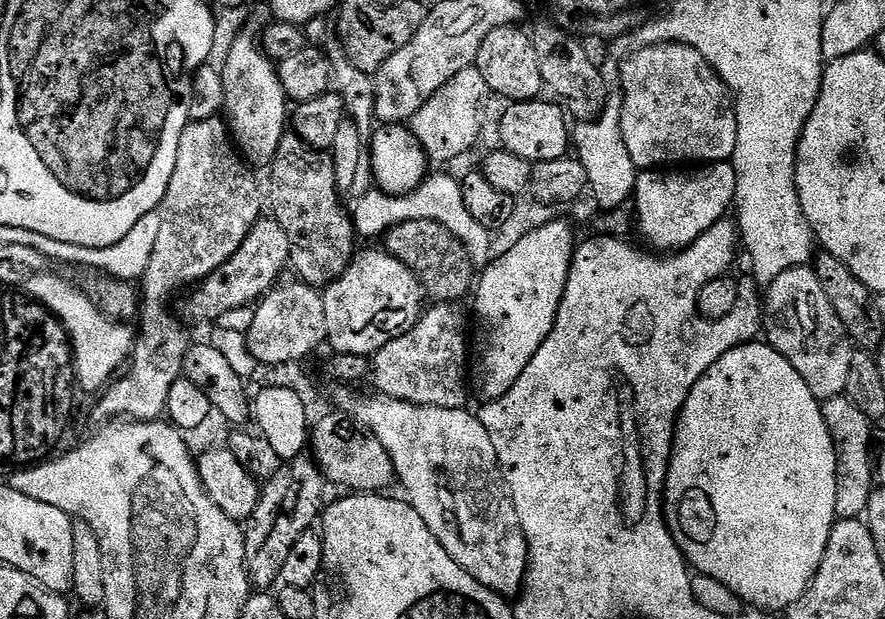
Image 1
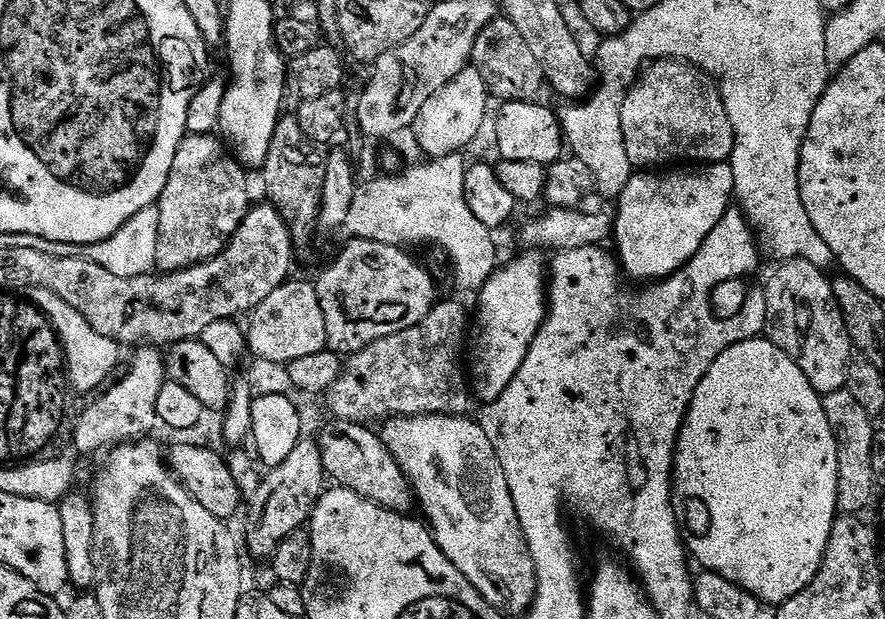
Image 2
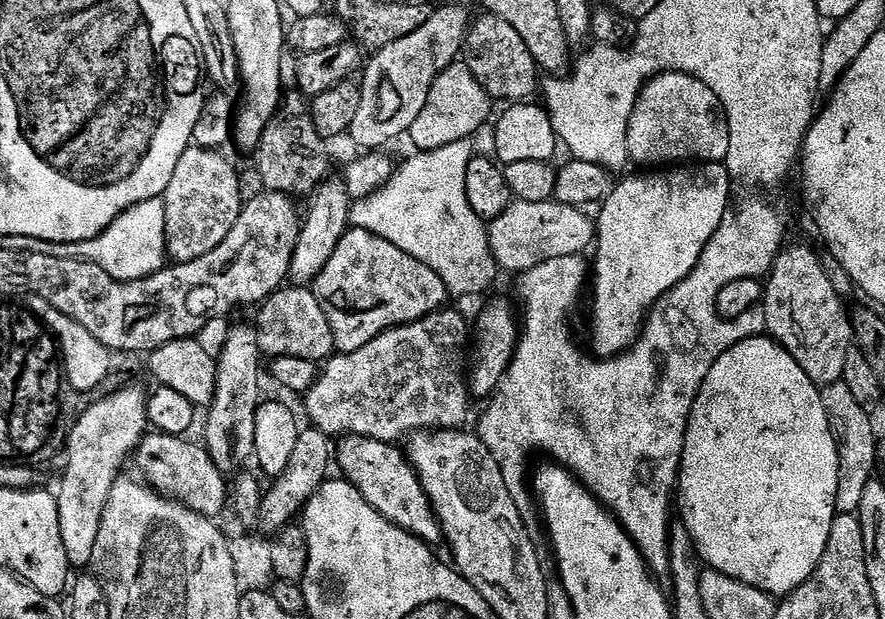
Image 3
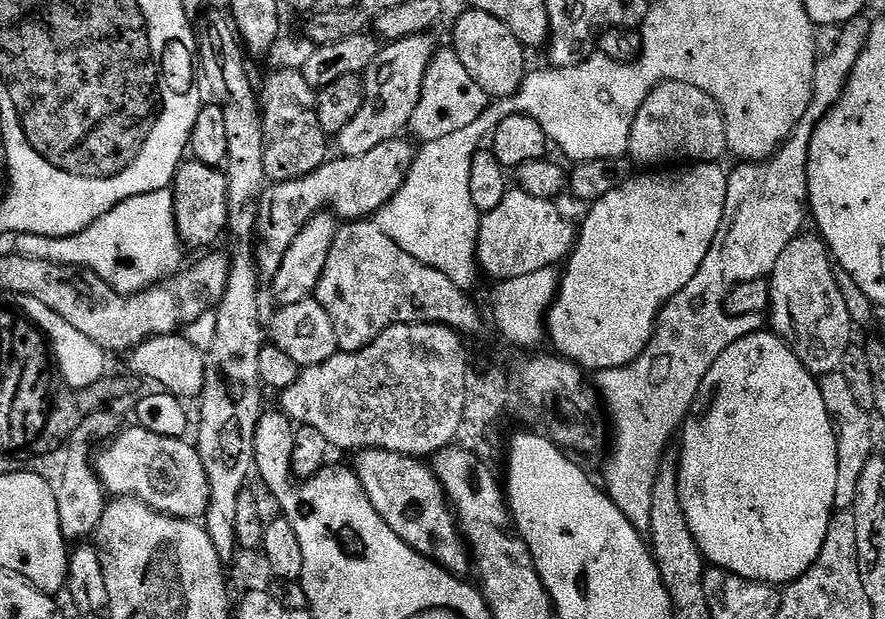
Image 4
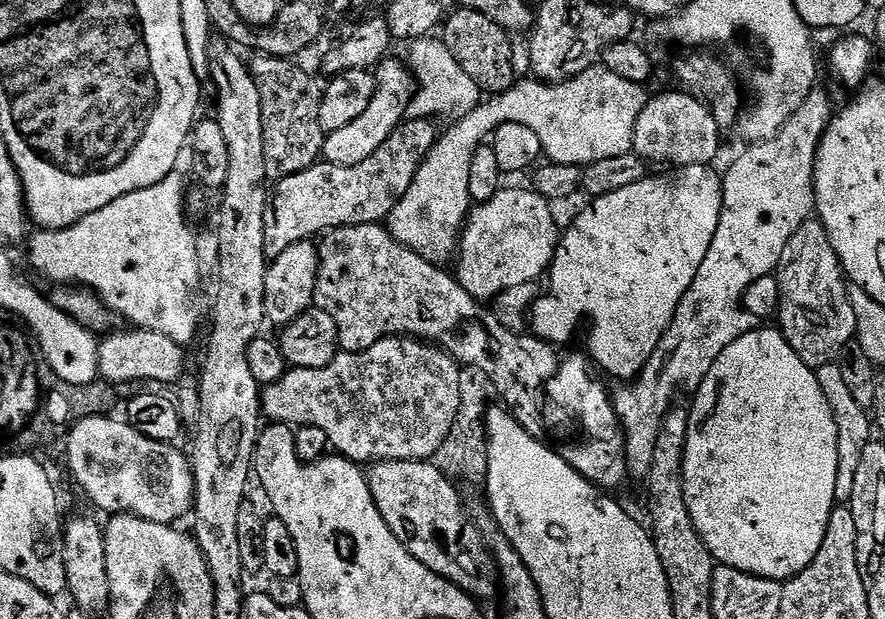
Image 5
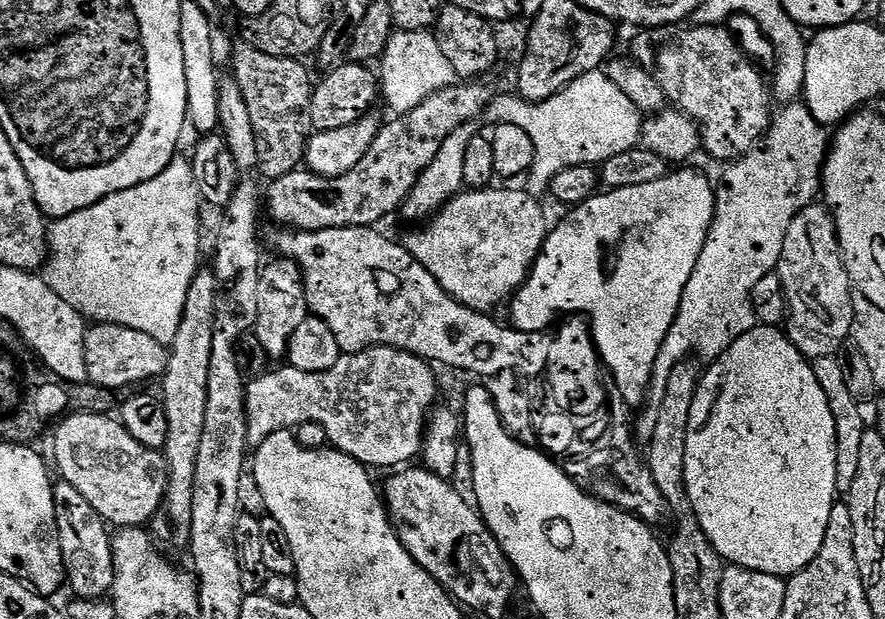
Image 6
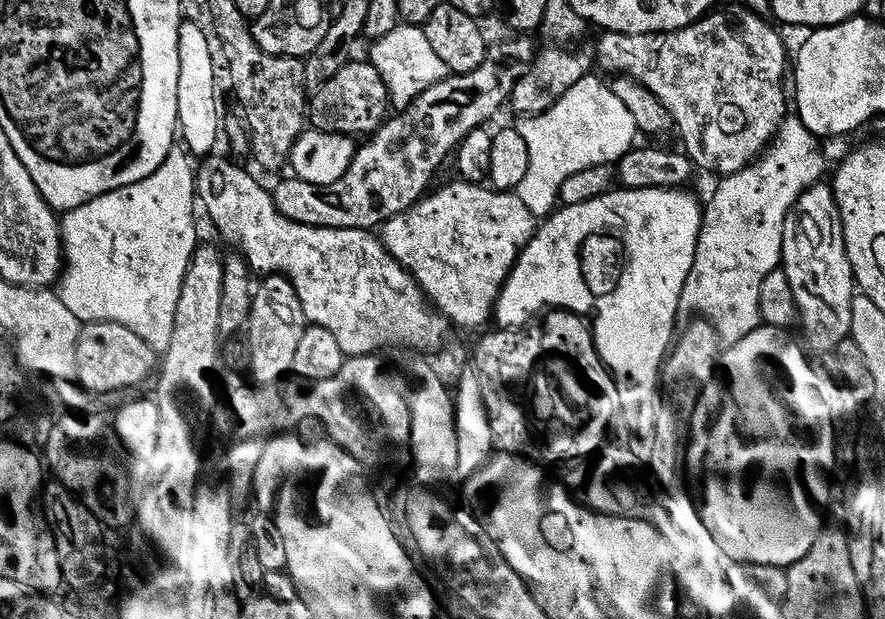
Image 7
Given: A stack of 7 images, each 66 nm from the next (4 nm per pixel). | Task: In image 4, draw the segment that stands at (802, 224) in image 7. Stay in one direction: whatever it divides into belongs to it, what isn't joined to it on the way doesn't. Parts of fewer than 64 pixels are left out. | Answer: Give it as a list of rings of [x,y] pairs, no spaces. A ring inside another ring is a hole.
[[[801,234],[793,238],[790,246],[782,250],[782,258],[778,258],[774,266],[770,277],[770,328],[787,342],[790,350],[794,350],[798,362],[802,362],[812,376],[819,378],[839,371],[842,356],[854,340],[854,325],[850,310],[846,310],[846,298],[842,298],[842,290],[838,290],[838,282],[834,278],[834,261],[828,251],[828,245],[819,235],[811,235]]]

